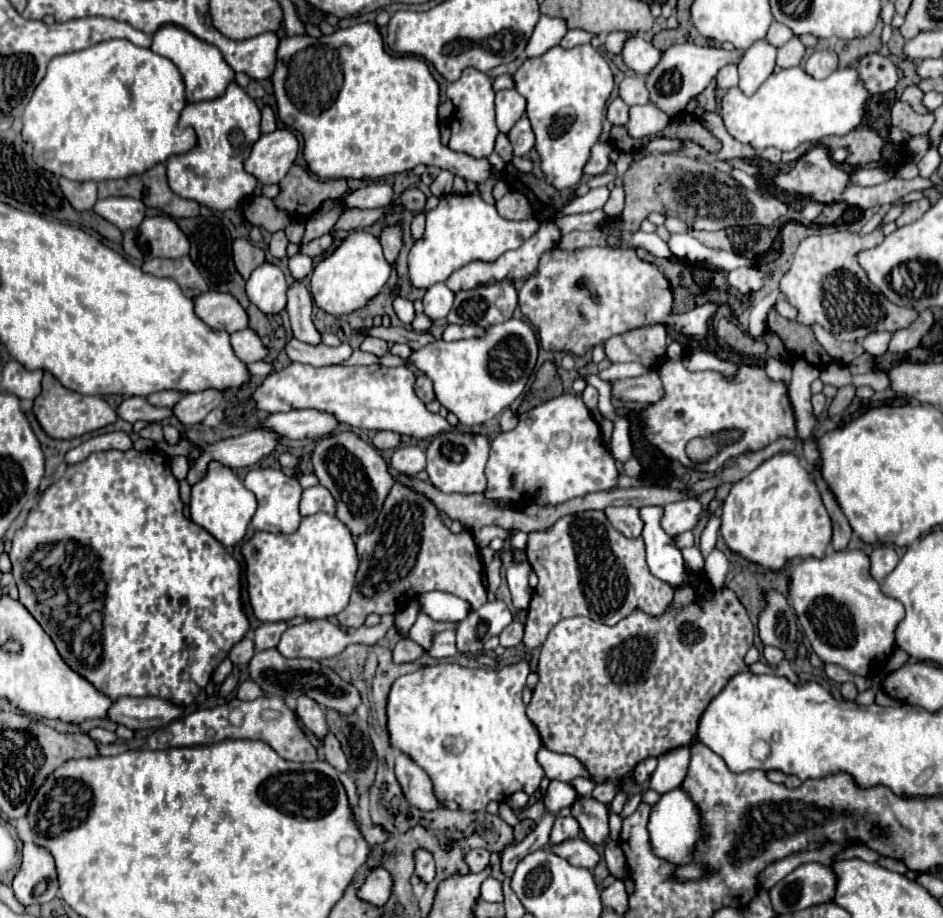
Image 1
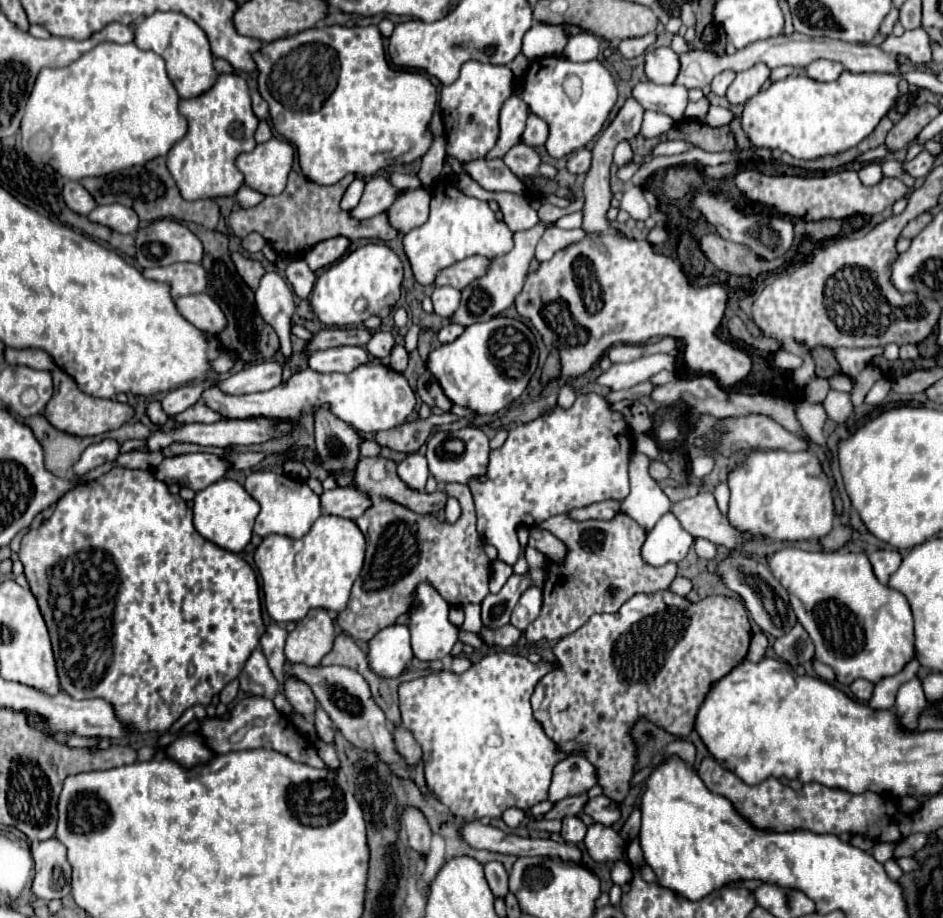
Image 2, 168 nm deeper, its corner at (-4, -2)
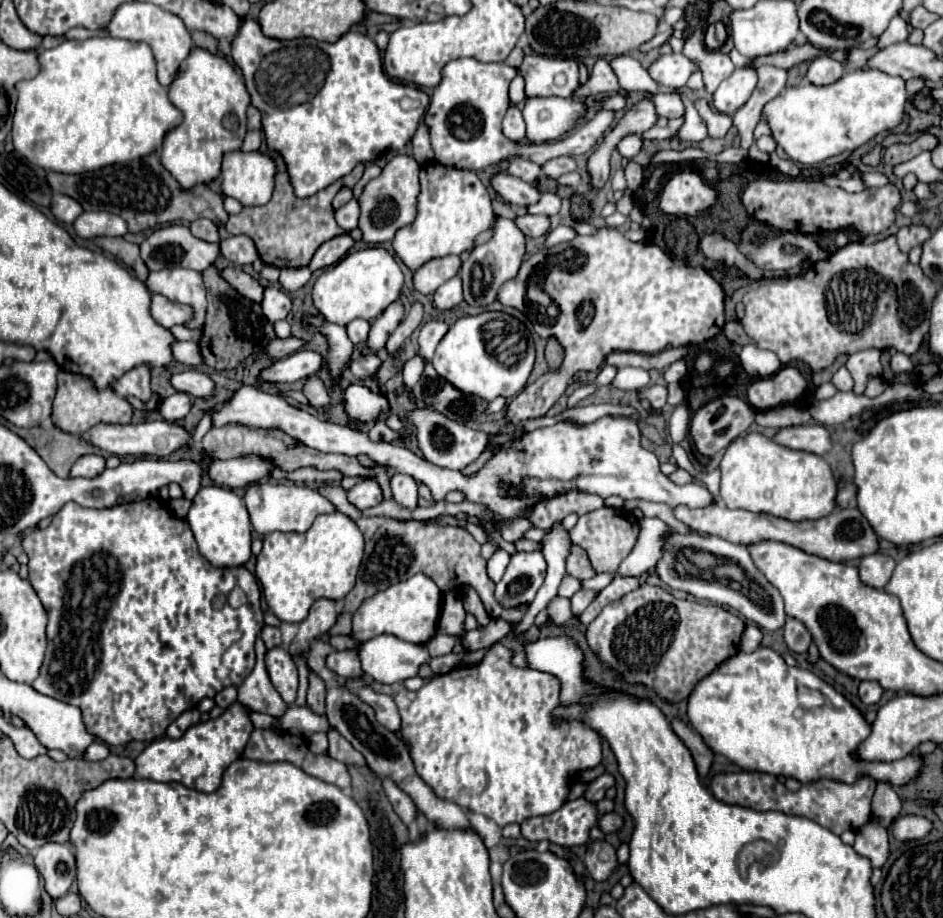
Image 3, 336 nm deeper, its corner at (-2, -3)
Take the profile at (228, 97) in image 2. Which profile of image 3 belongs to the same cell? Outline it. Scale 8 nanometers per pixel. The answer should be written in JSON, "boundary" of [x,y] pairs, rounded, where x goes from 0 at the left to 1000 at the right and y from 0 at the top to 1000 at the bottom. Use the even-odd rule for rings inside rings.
{"boundary":[[[205,52],[200,63],[192,70],[186,89],[179,94],[179,109],[194,122],[194,133],[173,153],[173,181],[196,207],[226,198],[234,190],[236,168],[253,163],[262,146],[262,115],[266,109],[258,83],[239,61]]]}

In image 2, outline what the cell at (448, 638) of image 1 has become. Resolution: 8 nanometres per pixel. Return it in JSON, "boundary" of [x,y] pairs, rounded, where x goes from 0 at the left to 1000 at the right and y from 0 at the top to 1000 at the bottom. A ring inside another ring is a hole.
{"boundary":[[[444,635],[438,646],[438,655],[432,666],[432,683],[436,687],[436,703],[438,711],[444,720],[461,720],[461,718],[474,718],[480,703],[485,700],[485,683],[476,676],[476,657],[459,642],[459,637]],[[446,663],[449,663],[449,679],[446,679]]]}

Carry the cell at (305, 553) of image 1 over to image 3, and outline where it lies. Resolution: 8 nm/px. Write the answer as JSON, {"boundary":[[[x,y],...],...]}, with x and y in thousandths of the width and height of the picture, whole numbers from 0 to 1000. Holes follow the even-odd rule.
{"boundary":[[[340,560],[323,582],[287,580],[279,588],[270,625],[279,638],[285,664],[300,678],[321,678],[336,651],[364,654],[376,638],[386,605],[387,589],[379,571],[362,560]]]}

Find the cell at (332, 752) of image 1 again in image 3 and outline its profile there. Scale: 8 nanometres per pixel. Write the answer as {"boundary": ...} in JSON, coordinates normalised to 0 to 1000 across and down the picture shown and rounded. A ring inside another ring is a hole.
{"boundary":[[[332,732],[328,736],[328,754],[326,754],[326,769],[336,778],[345,778],[345,743],[336,739]]]}

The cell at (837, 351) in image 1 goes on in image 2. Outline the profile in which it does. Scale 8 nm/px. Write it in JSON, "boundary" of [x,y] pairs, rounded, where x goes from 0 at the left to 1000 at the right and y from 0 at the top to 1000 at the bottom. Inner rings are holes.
{"boundary":[[[922,378],[922,380],[885,380],[883,382],[892,404],[902,411],[902,415],[911,408],[911,404],[926,393],[926,389],[936,387],[936,378]]]}

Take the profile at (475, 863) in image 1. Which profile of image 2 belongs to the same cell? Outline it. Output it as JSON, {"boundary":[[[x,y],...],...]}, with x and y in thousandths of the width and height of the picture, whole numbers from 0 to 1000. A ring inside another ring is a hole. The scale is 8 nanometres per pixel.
{"boundary":[[[521,938],[521,940],[514,942],[514,955],[516,955],[516,962],[519,962],[523,975],[529,977],[529,979],[536,979],[536,975],[540,973],[540,968],[538,968],[538,949],[536,949],[536,944],[533,944],[531,940]]]}

